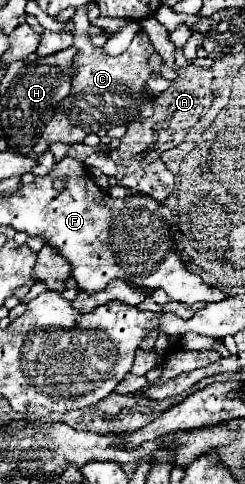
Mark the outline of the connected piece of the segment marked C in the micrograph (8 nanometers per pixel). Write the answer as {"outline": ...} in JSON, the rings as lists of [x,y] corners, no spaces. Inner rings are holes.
{"outline":[[[144,31],[136,33],[128,49],[114,57],[104,51],[104,47],[92,45],[88,35],[74,35],[74,47],[78,49],[74,57],[74,77],[72,77],[72,91],[60,103],[54,119],[46,123],[42,137],[34,145],[34,153],[42,155],[52,143],[62,141],[68,145],[82,143],[86,135],[98,133],[100,129],[110,129],[118,125],[128,125],[136,119],[146,119],[154,113],[154,97],[146,89],[146,81],[150,75],[160,75],[164,59],[156,53],[150,45],[148,35]]]}

